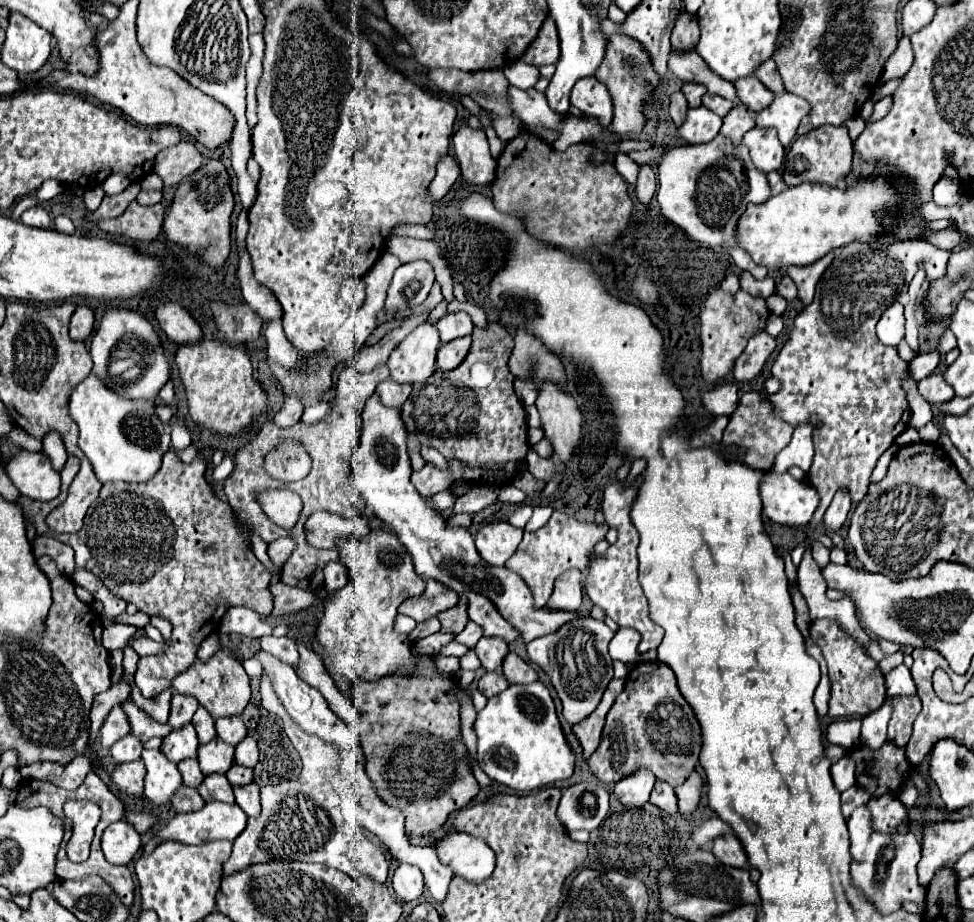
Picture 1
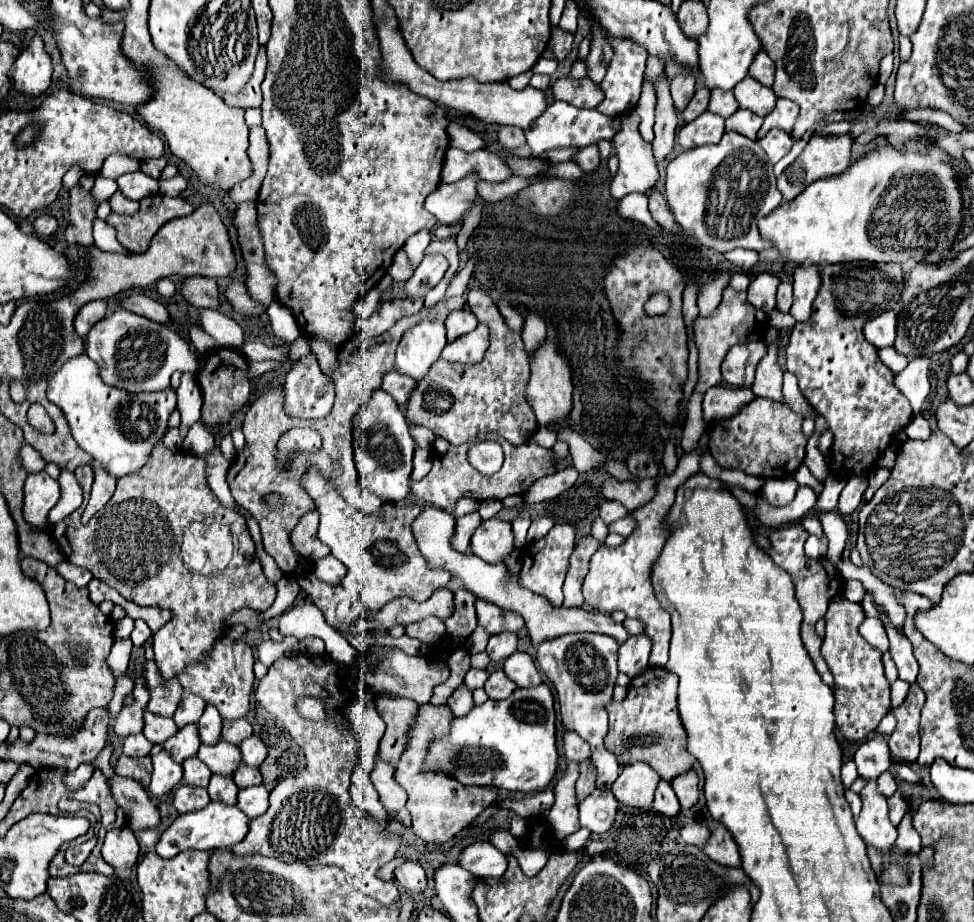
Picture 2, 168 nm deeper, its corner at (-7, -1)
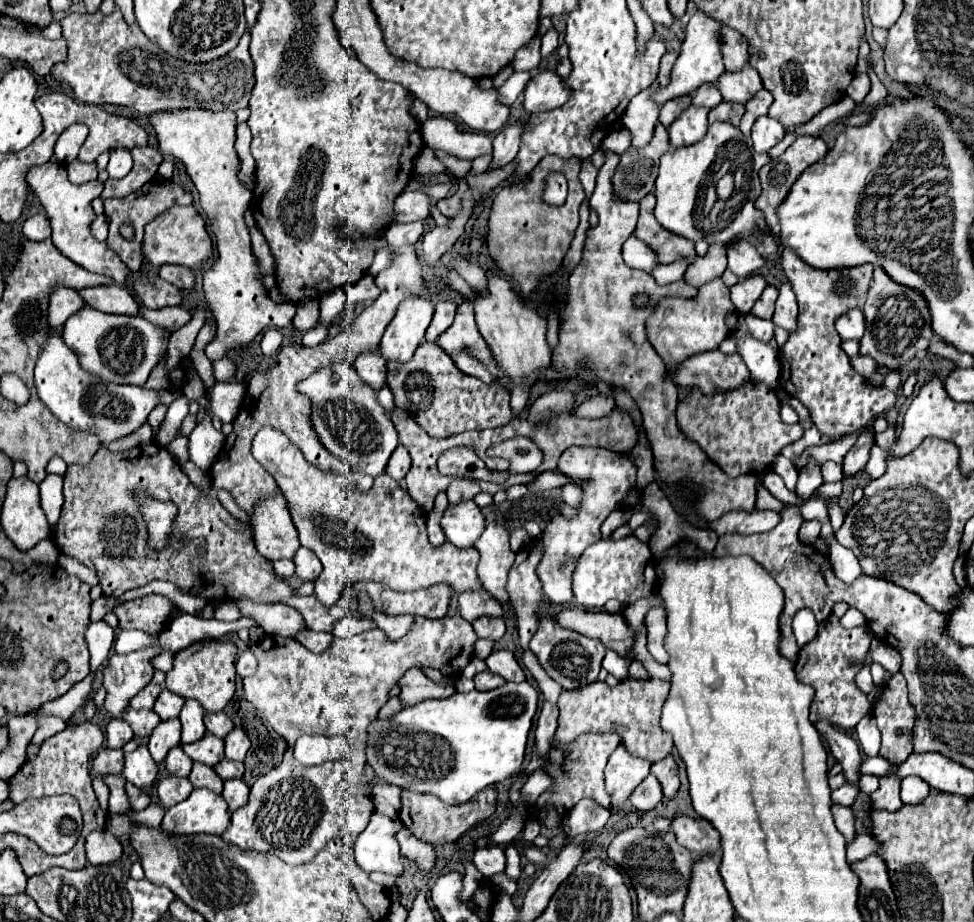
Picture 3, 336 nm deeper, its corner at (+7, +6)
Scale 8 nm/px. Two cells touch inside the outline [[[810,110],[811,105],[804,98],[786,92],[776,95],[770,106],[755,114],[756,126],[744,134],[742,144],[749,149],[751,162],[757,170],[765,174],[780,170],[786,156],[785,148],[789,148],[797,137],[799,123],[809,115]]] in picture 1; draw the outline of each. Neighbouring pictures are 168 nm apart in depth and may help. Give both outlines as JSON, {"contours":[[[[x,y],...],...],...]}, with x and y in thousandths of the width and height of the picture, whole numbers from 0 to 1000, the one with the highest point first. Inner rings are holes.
{"contours":[[[[807,100],[797,103],[794,112],[775,124],[777,139],[790,139],[798,142],[800,155],[810,161],[816,149],[822,130],[831,125],[833,114],[825,106]]],[[[774,137],[764,145],[762,156],[769,162],[771,176],[777,184],[789,189],[803,181],[807,165],[796,140]]]]}

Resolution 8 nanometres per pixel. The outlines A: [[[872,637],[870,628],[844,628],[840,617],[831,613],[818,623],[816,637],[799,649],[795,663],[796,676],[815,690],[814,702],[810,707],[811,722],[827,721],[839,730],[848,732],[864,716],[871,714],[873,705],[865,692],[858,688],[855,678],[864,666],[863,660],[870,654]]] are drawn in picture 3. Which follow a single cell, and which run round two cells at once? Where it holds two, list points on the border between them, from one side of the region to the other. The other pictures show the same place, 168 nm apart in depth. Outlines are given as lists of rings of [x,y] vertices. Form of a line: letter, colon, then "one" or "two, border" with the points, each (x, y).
A: one

